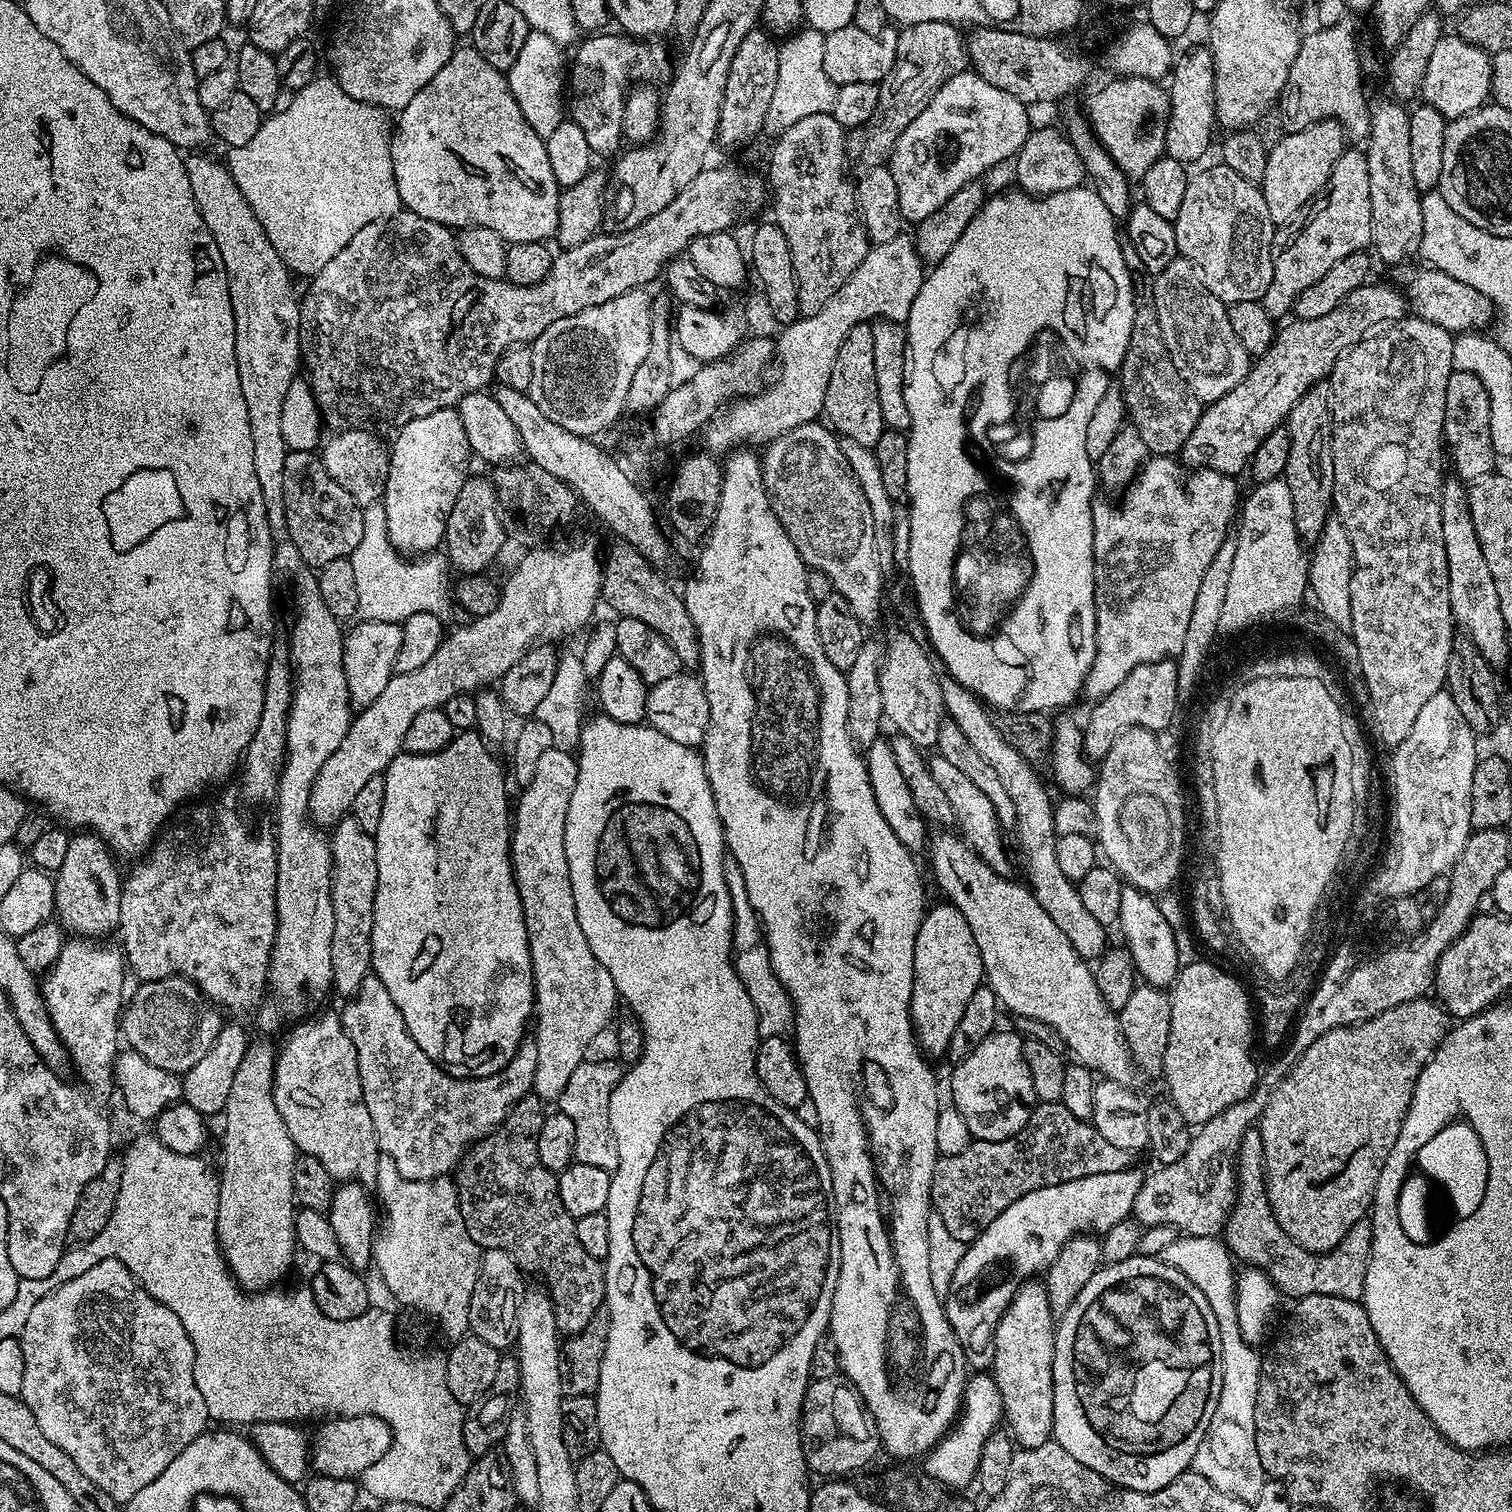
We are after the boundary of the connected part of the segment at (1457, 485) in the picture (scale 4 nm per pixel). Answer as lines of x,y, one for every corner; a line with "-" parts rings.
1459,478
1445,479
1442,485
1442,542
1446,546
1446,570
1450,574
1450,606
1452,618
1457,625
1464,627
1463,635
1478,646
1482,658
1491,664
1493,669
1500,667
1508,660
1508,636
1510,629
1502,618
1502,606
1498,602
1498,589
1490,575
1490,566
1486,566
1486,554
1482,554
1482,542
1478,542
1478,530
1474,530
1474,518
1470,514
1468,488
1465,481

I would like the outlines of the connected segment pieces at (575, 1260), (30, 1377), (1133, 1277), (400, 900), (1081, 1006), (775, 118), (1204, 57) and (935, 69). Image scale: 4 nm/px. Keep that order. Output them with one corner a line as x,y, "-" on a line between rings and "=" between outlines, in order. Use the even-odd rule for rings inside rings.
523,1096
509,1110
499,1130
460,1157
454,1183
462,1222
473,1238
478,1238
485,1249
504,1249
521,1269
540,1264
558,1326
565,1337
570,1337
586,1330
605,1307
604,1264
586,1254
582,1242
578,1242
576,1217
562,1206
557,1173
546,1170
542,1158
538,1158
538,1130
542,1130
545,1115
539,1096
=
117,1260
98,1262
98,1266
90,1266
86,1274
70,1278
70,1282
46,1294
46,1298
42,1298
34,1306
34,1310
30,1310
26,1330
22,1330
18,1339
22,1346
22,1358
26,1358
26,1374
22,1381
20,1396
26,1402
26,1406
30,1406
42,1434
46,1434
46,1438
50,1438
54,1446
59,1446
78,1465
78,1470
82,1470
82,1474
86,1474
86,1478
94,1482
94,1486
106,1490
106,1494
110,1494
110,1498
114,1498
121,1506
130,1498
134,1498
138,1490
150,1486
150,1482
154,1482
154,1478
158,1478
158,1474
162,1474
162,1470
166,1470
166,1466
170,1466
170,1462
174,1462
174,1458
178,1458
178,1454
182,1454
182,1450
186,1450
190,1442
204,1435
209,1427
210,1417
206,1410
206,1402
202,1402
202,1393
198,1391
198,1386
194,1382
194,1346
190,1342
190,1334
186,1334
186,1326
178,1322
178,1314
174,1314
174,1310
162,1306
162,1302
155,1300
133,1278
130,1270
122,1266
122,1262
=
1139,1254
1126,1258
1126,1262
1104,1264
1086,1286
1082,1286
1082,1294
1074,1298
1070,1310
1059,1317
1056,1326
1056,1341
1054,1342
1054,1426
1052,1439
1066,1454
1078,1458
1082,1466
1090,1466
1102,1478
1111,1484
1122,1488
1153,1492
1162,1490
1162,1486
1170,1486
1174,1478
1192,1467
1192,1459
1196,1453
1198,1442
1206,1434
1210,1426
1210,1418
1214,1418
1214,1409
1218,1407
1218,1394
1222,1394
1222,1338
1218,1330
1218,1318
1214,1318
1214,1310
1210,1310
1210,1302
1206,1302
1206,1294
1182,1274
1174,1266
1166,1266
1157,1257
1141,1256
=
475,730
459,733
441,752
429,756
415,756
401,751
383,772
386,798
382,798
382,819
374,833
378,850
378,890
374,894
374,930
370,934
372,947
371,975
380,979
382,986
394,998
410,1038
422,1046
422,1054
457,1078
479,1078
501,1072
516,1057
516,1052
526,1039
530,1021
534,1016
536,987
532,985
532,959
526,934
526,922
520,895
516,889
516,875
512,873
512,825
510,823
510,796
504,781
506,768
500,765
493,749
485,744
=
933,831
926,852
932,855
932,872
936,875
937,886
948,895
945,896
947,903
953,904
962,918
966,918
970,934
974,934
974,942
978,942
987,987
994,990
1001,1005
1007,1011
1009,1008
1015,1017
1025,1016
1054,1026
1065,1039
1067,1051
1072,1056
1076,1055
1073,1057
1094,1074
1119,1084
1131,1085
1134,1065
1117,1013
1108,1008
1106,1002
1102,1002
1102,994
1098,994
1096,977
1089,961
1080,956
1070,938
1066,938
1066,934
1054,926
1054,918
1050,918
1050,914
1038,906
1032,889
1023,883
1015,884
1012,878
1000,876
992,870
964,837
955,831
=
810,26
801,27
791,33
779,45
778,82
774,89
774,98
766,113
763,131
772,138
781,136
794,122
802,122
810,114
831,112
836,98
837,84
826,78
826,69
822,66
825,33
=
1198,44
1177,55
1168,82
1171,114
1167,120
1165,155
1185,164
1198,161
1210,148
1216,131
1216,75
1211,49
=
918,22
899,29
897,65
886,79
880,81
878,110
870,114
870,122
851,129
844,138
844,153
848,168
857,177
870,170
885,167
906,126
926,110
930,98
950,78
969,67
966,36
957,25
946,22

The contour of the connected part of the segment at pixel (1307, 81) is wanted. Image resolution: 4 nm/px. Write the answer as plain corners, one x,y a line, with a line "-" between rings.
1341,22
1325,28
1317,27
1303,37
1298,50
1298,58
1294,58
1294,66
1290,66
1290,74
1286,78
1286,86
1280,92
1278,107
1280,117
1288,132
1297,132
1314,122
1323,120
1337,120
1344,127
1345,133
1356,140
1363,141
1372,130
1370,122
1370,96
1364,93
1364,76
1360,73
1360,48
1356,45
1356,32
1348,25

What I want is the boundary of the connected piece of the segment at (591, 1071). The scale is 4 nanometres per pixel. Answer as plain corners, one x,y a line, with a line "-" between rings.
619,1059
610,1062
590,1062
585,1060
570,1074
566,1090
562,1090
558,1101
559,1111
574,1121
575,1163
598,1166
598,1170
614,1173
618,1170
618,1142
610,1126
610,1094
620,1084
622,1064

